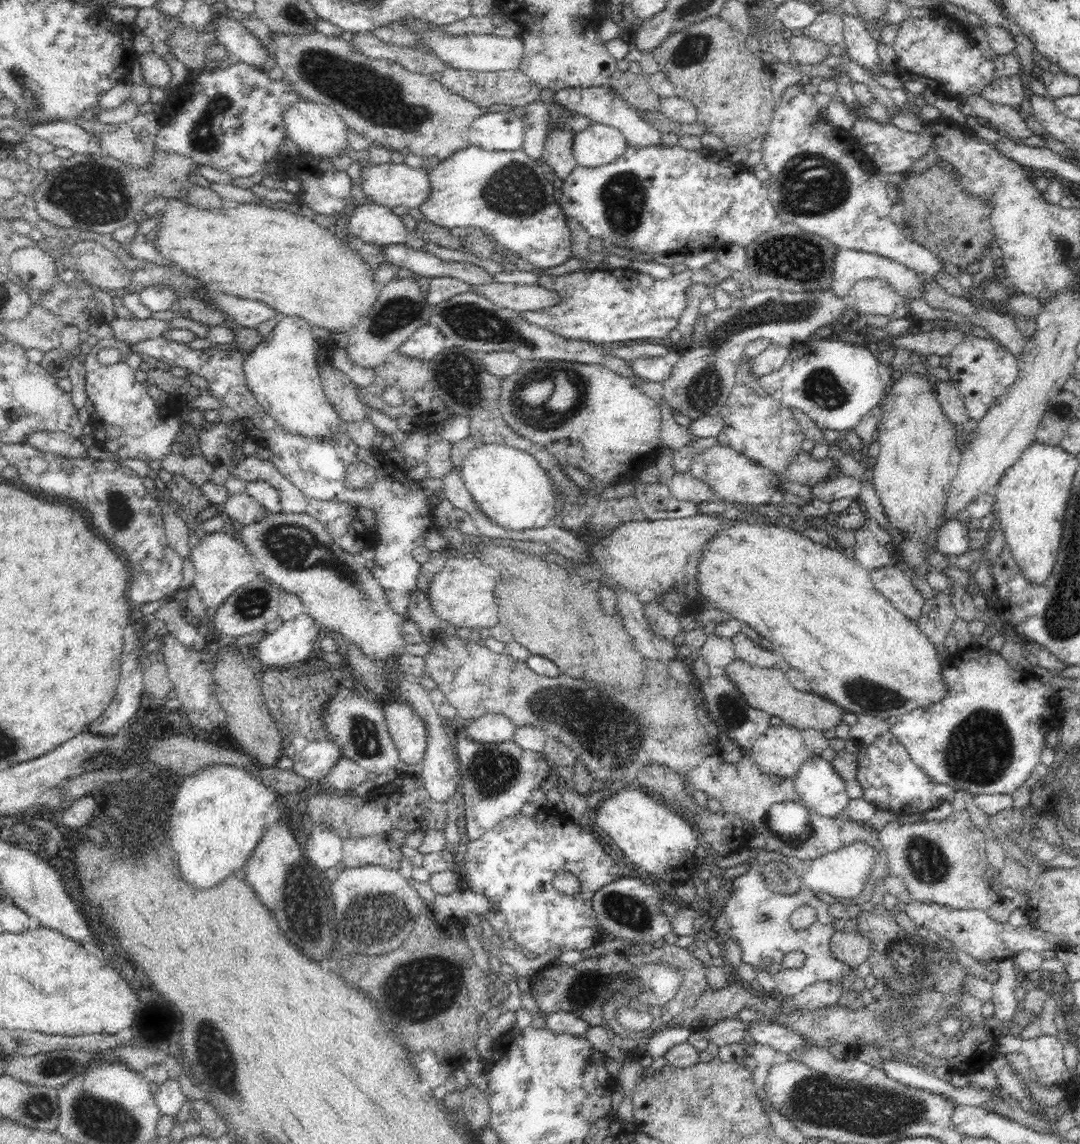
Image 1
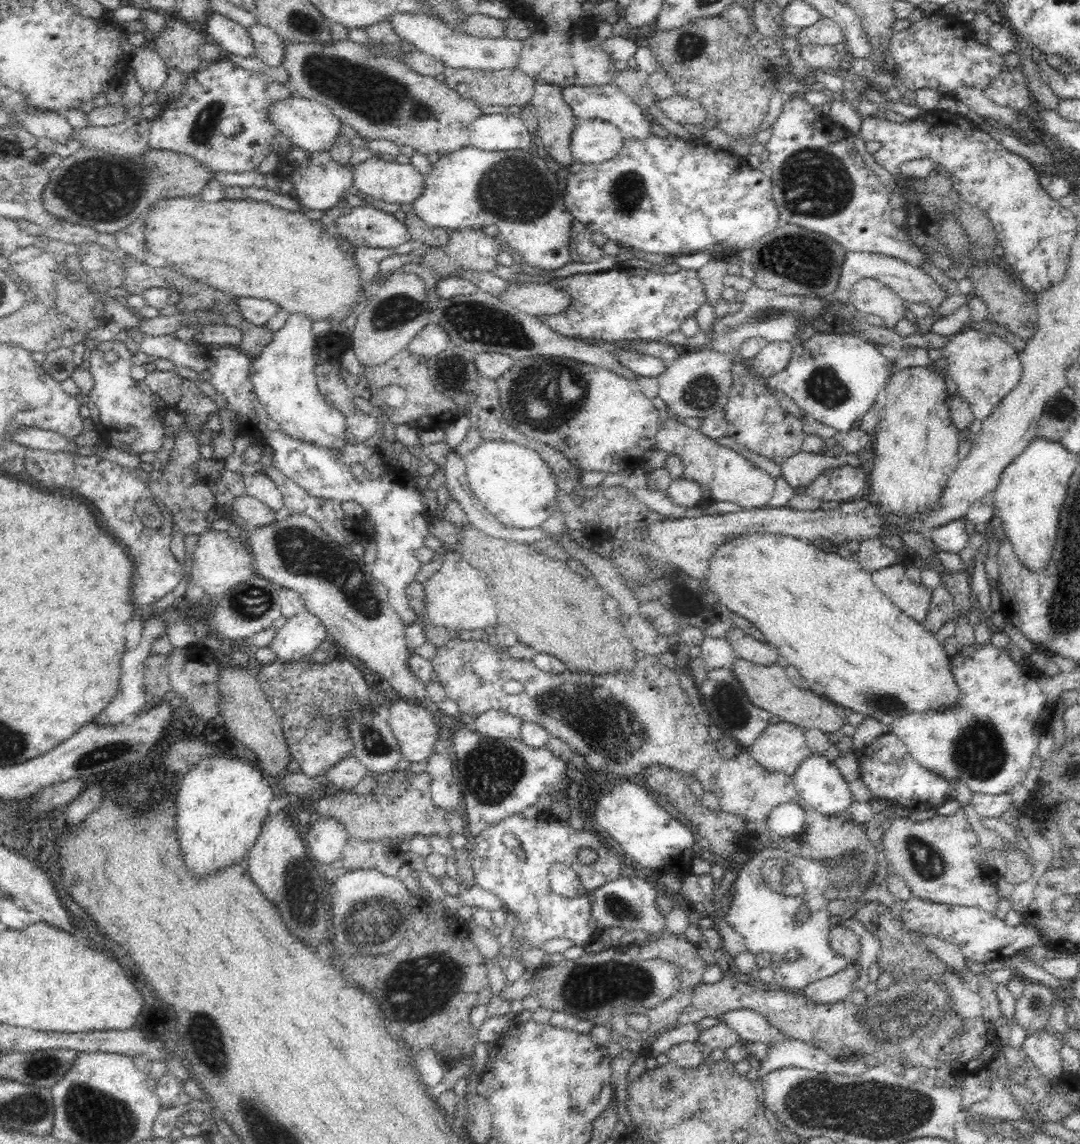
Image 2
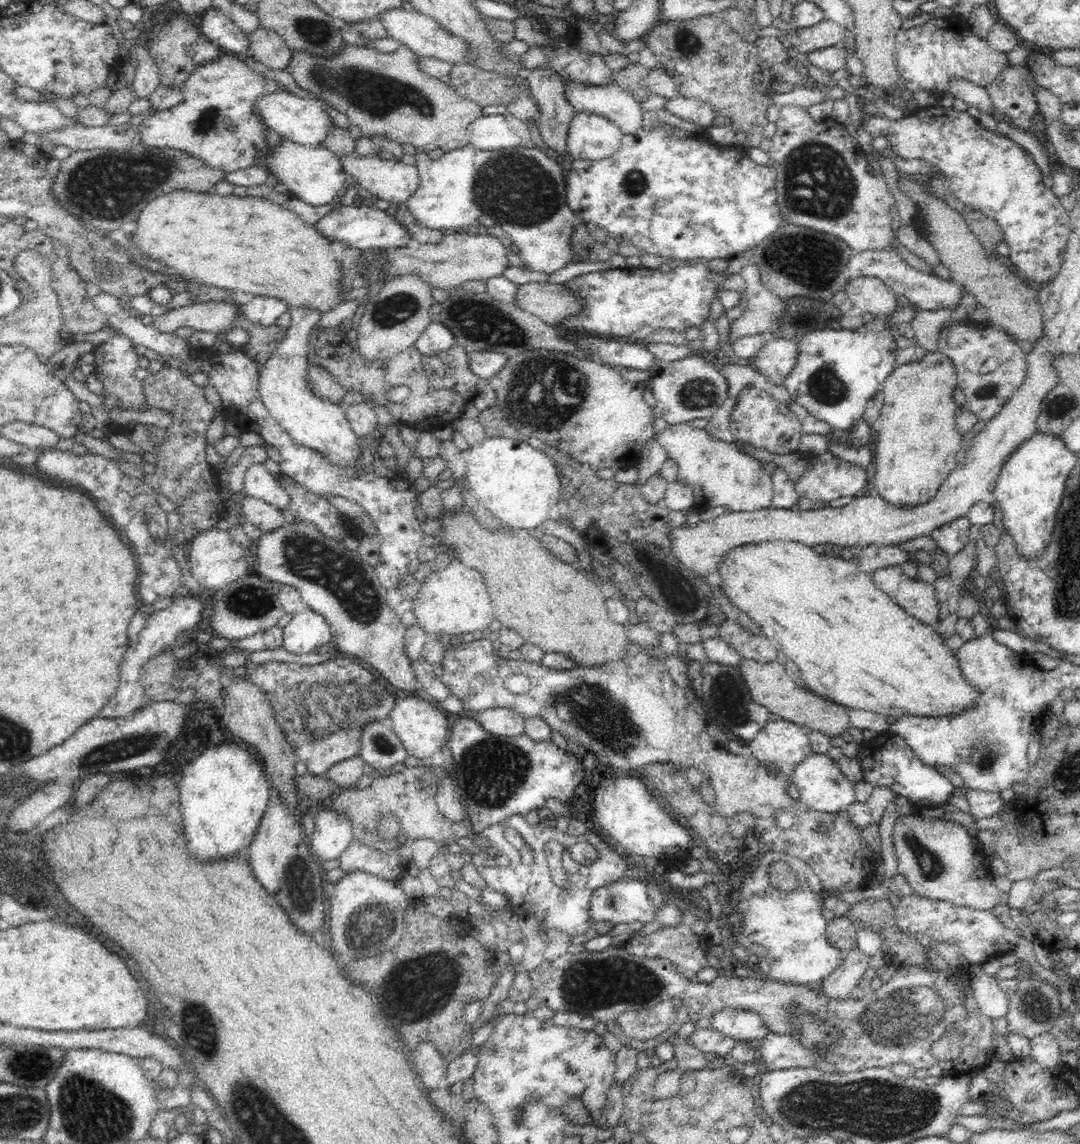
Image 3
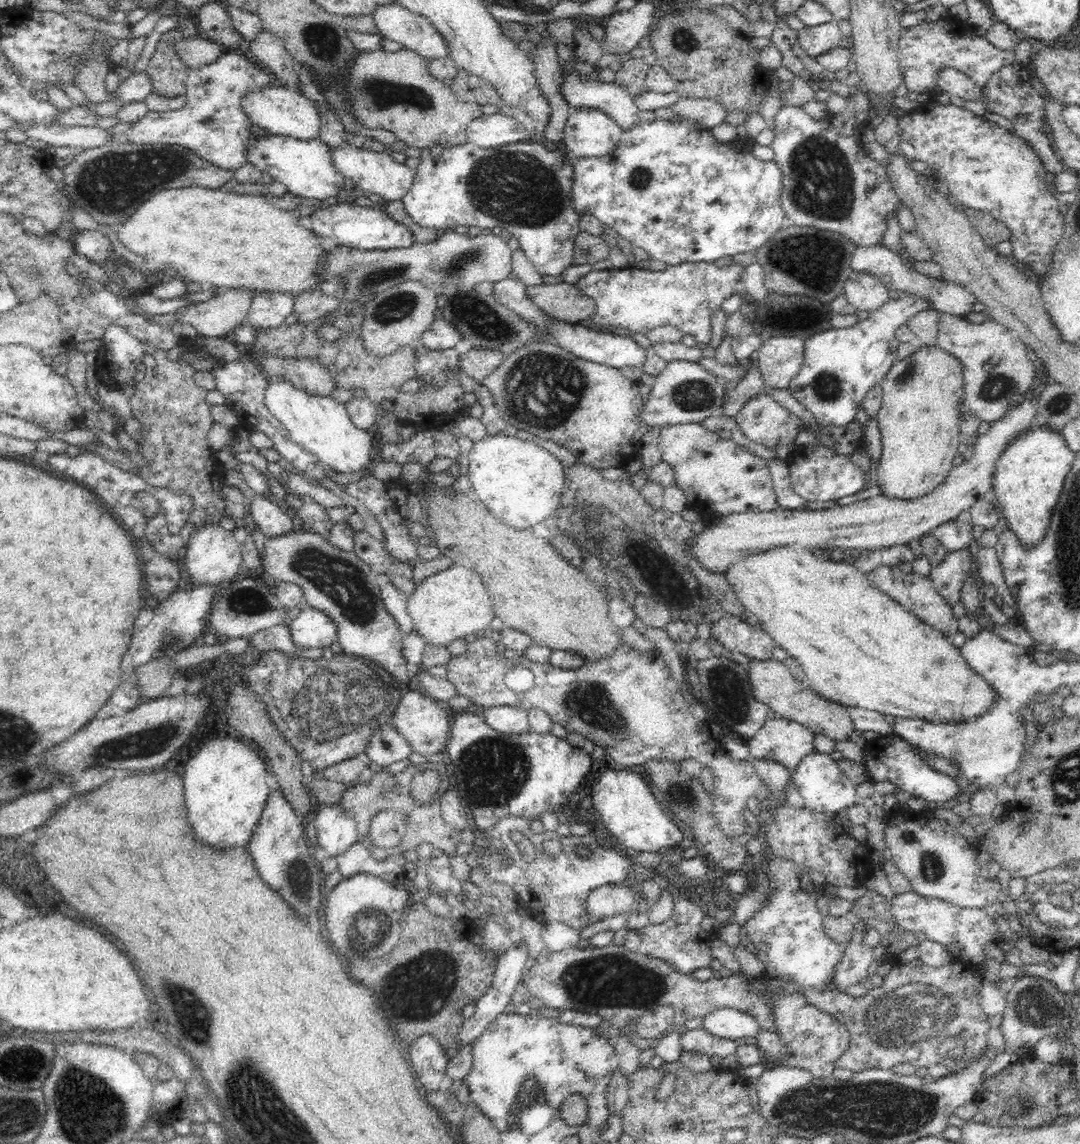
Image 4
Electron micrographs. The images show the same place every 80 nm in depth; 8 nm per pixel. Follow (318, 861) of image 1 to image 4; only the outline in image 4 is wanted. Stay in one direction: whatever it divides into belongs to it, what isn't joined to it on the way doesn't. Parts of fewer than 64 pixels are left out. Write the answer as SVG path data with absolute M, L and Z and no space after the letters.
M337 805L320 806L313 819L318 831L318 847L328 856L337 857L358 841L356 822Z

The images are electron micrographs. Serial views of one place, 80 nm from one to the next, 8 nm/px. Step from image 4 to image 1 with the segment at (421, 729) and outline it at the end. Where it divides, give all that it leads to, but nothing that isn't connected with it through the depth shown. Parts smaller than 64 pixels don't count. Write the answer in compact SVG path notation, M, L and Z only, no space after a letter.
M402 699L383 708L385 723L399 752L399 760L407 765L423 761L427 731L424 721Z

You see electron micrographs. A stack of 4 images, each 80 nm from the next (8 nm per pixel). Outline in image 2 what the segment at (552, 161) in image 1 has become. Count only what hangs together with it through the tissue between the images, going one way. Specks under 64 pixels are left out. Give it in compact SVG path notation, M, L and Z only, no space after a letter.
M536 78L534 80L534 96L530 102L537 110L536 115L539 122L537 134L541 153L548 154L554 162L560 164L560 168L566 168L566 166L569 167L575 163L571 153L571 136L578 118L573 113L571 106L568 106L563 99L562 89L562 86L542 82Z

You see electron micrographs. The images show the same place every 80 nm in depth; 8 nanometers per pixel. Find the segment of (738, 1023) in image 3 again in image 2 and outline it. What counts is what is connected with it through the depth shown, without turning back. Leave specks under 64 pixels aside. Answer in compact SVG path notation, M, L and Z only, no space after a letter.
M736 1009L722 1016L718 1016L719 1023L734 1030L740 1035L742 1041L748 1045L753 1042L764 1044L776 1044L787 1036L778 1031L778 1028L770 1024L759 1012L752 1009Z

